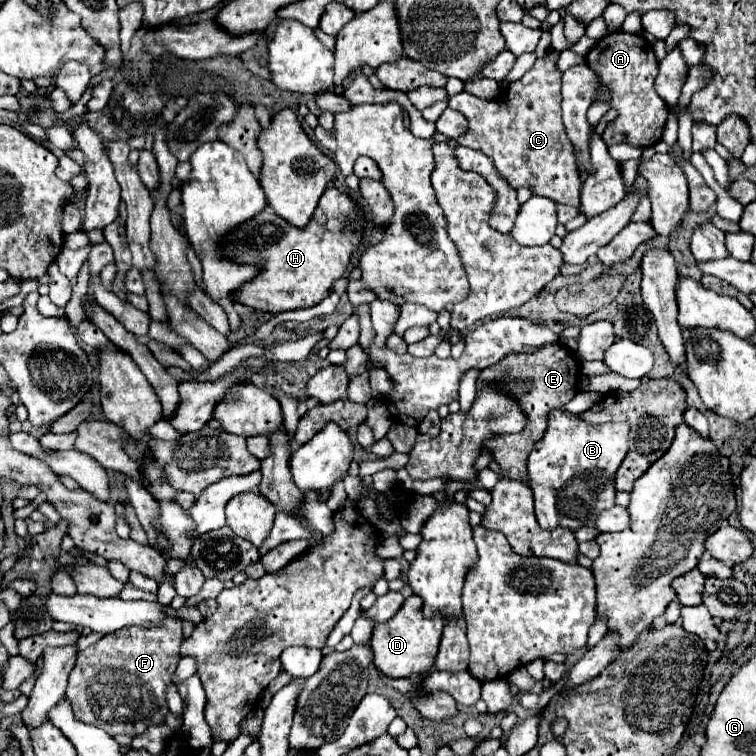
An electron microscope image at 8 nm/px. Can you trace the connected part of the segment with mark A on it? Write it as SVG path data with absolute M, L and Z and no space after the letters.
M613 32L593 46L593 50L587 54L587 64L591 66L591 70L595 70L595 74L599 74L601 82L609 86L613 94L609 104L619 112L619 116L607 124L603 142L607 146L625 142L637 148L657 144L661 140L669 108L653 88L653 82L657 78L657 58L653 46L639 34Z

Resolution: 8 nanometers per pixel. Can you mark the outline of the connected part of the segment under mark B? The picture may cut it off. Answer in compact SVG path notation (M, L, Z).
M553 410L549 418L549 426L545 436L535 444L533 452L529 454L527 470L529 470L529 484L535 496L535 516L541 528L553 530L555 526L563 526L569 530L577 530L581 526L595 524L595 518L601 510L611 508L615 504L615 470L619 468L619 462L623 462L627 454L627 434L629 428L625 422L613 422L613 424L599 424L591 426L587 422L579 422L575 414L567 414L561 410Z

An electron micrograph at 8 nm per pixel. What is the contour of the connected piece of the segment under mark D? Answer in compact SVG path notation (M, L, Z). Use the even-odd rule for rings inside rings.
M413 594L405 600L399 614L395 614L391 622L383 622L383 626L373 628L371 650L375 656L373 662L379 672L391 678L405 678L415 674L427 674L433 668L445 620L441 614L435 614L433 618L425 618L421 608L423 608L421 598Z

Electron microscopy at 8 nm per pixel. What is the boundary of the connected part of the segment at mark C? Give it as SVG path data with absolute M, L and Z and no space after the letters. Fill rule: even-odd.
M549 52L547 56L535 60L533 68L517 82L511 82L507 92L499 96L497 100L481 100L467 92L461 92L449 100L451 108L461 112L467 118L467 132L457 138L461 146L473 148L483 152L493 160L495 170L501 174L501 178L507 180L507 184L513 190L529 188L537 196L551 198L557 204L569 204L579 206L579 190L581 190L581 178L575 170L575 154L571 150L571 142L567 142L567 134L563 134L563 122L561 122L561 72L557 70L559 52Z

